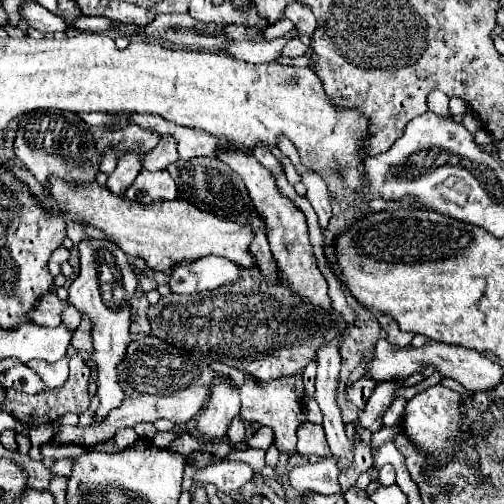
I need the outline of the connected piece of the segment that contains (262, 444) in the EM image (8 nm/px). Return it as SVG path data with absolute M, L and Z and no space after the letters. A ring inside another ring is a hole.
M261 426L249 440L247 440L249 448L261 448L267 450L273 444L273 430L269 426Z

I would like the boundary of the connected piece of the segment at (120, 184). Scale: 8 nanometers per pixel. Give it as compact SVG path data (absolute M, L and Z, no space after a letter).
M127 150L121 158L119 158L119 164L115 168L113 174L109 174L109 180L107 180L107 188L113 190L115 194L123 196L123 192L133 184L135 176L139 174L141 170L141 162L145 158L147 152L139 152L139 150Z

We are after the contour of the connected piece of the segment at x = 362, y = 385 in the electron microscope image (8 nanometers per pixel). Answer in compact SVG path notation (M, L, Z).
M361 376L357 382L353 382L353 384L349 386L349 398L351 398L351 402L353 402L359 410L365 410L365 404L367 404L369 396L373 394L375 386L377 386L375 378Z

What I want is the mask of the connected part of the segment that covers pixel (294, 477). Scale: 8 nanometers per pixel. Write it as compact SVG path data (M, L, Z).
M331 456L331 458L323 458L317 464L301 464L293 468L289 474L289 480L291 480L291 486L301 494L305 492L305 488L313 488L315 492L321 492L321 494L337 494L339 492L337 476L339 476L339 470Z

